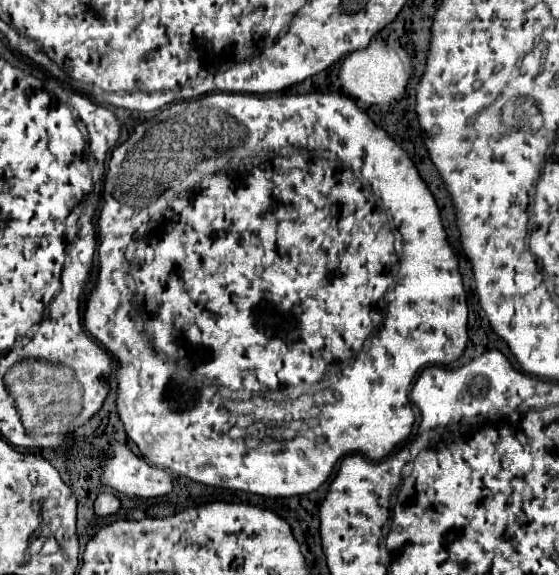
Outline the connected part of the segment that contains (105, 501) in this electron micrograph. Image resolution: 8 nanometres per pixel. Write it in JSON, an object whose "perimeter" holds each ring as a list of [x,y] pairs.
{"perimeter":[[[103,492],[103,494],[99,494],[97,500],[95,500],[95,514],[99,514],[99,516],[107,516],[107,514],[117,512],[119,506],[121,506],[121,500],[119,500],[115,494]]]}

